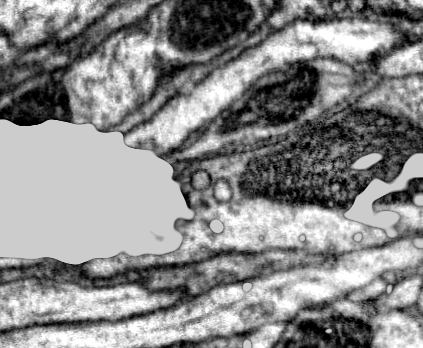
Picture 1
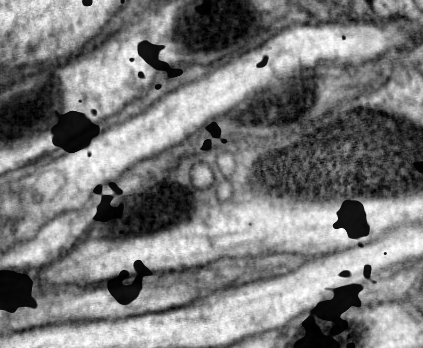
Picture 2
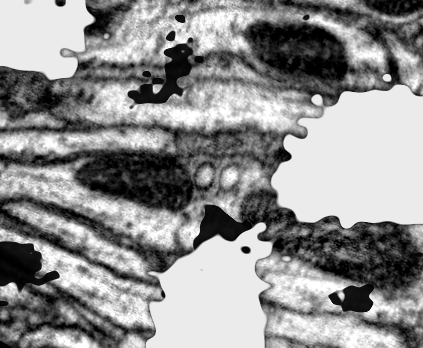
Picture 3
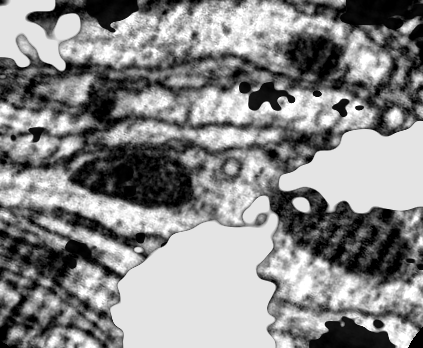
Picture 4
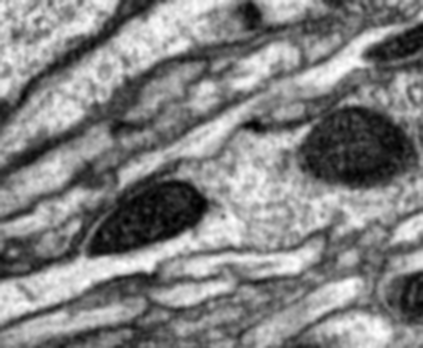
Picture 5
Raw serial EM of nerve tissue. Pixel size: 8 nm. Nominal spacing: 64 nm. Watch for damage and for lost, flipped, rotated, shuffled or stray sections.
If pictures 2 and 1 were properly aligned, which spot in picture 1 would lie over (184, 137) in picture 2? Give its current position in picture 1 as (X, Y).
(183, 143)

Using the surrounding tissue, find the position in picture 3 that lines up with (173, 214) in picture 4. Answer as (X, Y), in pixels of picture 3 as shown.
(175, 219)

